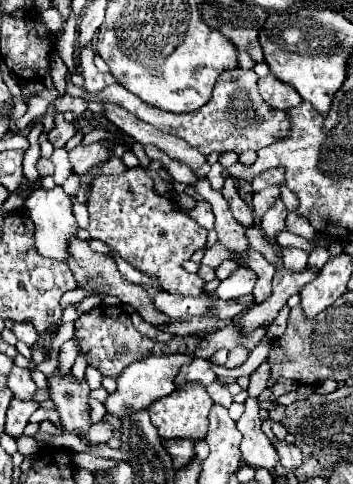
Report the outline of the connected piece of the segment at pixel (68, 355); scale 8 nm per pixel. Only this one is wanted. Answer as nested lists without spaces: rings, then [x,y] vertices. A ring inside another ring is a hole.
[[[75,337],[62,345],[59,354],[59,364],[60,372],[63,374],[69,374],[71,372],[72,366],[79,354],[78,345],[79,341]]]

